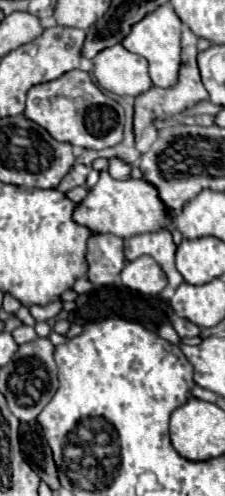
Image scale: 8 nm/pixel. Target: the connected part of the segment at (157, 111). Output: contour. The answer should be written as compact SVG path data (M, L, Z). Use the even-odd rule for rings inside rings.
M183 26L183 50L181 50L181 72L179 72L179 80L173 88L167 90L167 94L163 94L163 88L149 88L147 92L139 94L135 98L135 136L139 138L143 128L151 122L151 120L157 120L157 118L169 118L169 116L175 116L179 112L183 112L185 108L201 102L201 100L207 100L207 90L203 88L203 82L201 82L201 76L199 76L199 68L197 68L197 36L187 28Z

